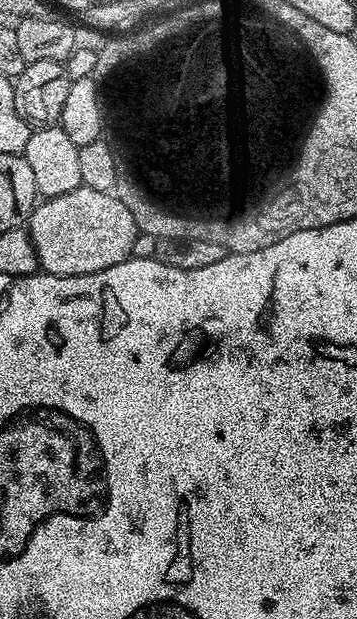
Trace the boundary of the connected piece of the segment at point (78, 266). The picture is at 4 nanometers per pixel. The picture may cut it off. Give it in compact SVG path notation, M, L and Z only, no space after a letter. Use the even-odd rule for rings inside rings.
M85 186L35 203L28 231L38 255L38 267L48 276L83 276L131 259L138 223L117 195Z

